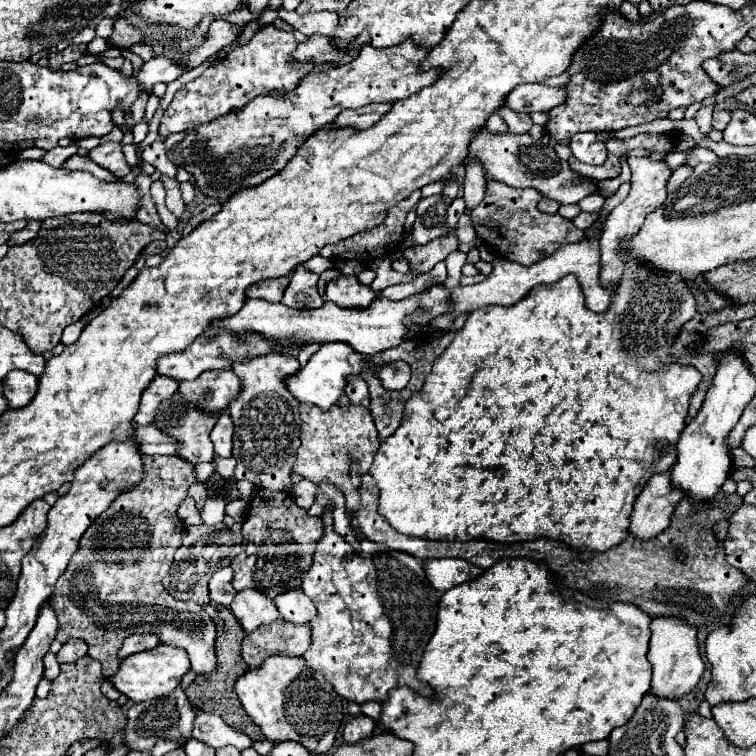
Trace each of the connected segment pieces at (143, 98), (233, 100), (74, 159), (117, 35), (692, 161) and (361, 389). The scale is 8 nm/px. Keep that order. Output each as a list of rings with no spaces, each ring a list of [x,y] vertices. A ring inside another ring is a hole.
[[[141,92],[141,94],[137,96],[137,100],[131,104],[129,112],[131,112],[131,116],[133,116],[133,120],[135,120],[135,122],[141,122],[141,120],[143,120],[147,100],[149,100],[149,94],[147,94],[147,92]]]
[[[265,26],[249,40],[249,44],[245,44],[243,48],[235,48],[233,52],[229,52],[229,56],[209,66],[203,76],[185,84],[175,92],[160,121],[159,134],[166,138],[173,133],[197,128],[199,124],[211,122],[233,110],[243,108],[249,100],[265,92],[273,90],[283,92],[285,88],[293,88],[293,84],[297,84],[297,80],[305,72],[309,72],[309,68],[315,66],[307,64],[305,68],[301,68],[299,64],[291,64],[293,48],[297,48],[293,34],[277,30],[275,26]]]
[[[75,154],[75,156],[71,156],[69,160],[65,160],[63,166],[69,168],[69,170],[85,170],[85,172],[91,172],[93,176],[97,176],[97,178],[101,178],[101,180],[117,180],[117,178],[111,176],[111,172],[105,172],[105,168],[93,164],[93,160],[89,160],[89,156],[83,158],[83,156]]]
[[[125,18],[115,20],[115,30],[113,30],[111,40],[113,40],[117,46],[121,46],[121,48],[131,48],[133,44],[139,42],[139,36],[141,36],[141,30],[133,28]]]
[[[695,146],[695,148],[687,154],[685,164],[691,166],[691,168],[695,168],[697,164],[701,164],[701,162],[713,162],[715,158],[717,158],[717,156],[715,156],[709,148],[705,148],[705,146]]]
[[[349,376],[347,386],[345,386],[345,394],[353,404],[359,406],[369,406],[369,390],[367,390],[367,382],[361,376]]]

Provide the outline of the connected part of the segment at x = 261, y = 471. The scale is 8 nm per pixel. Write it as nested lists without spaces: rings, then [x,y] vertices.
[[[269,352],[257,358],[247,358],[233,364],[233,372],[241,380],[237,398],[229,404],[229,414],[235,424],[233,458],[237,460],[235,480],[249,480],[257,488],[291,490],[291,468],[299,448],[299,400],[285,388],[285,376],[299,370],[293,354]]]

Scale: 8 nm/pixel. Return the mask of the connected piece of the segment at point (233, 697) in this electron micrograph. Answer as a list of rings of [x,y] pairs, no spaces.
[[[217,606],[217,614],[213,616],[213,622],[217,624],[217,638],[215,638],[215,654],[217,654],[217,668],[209,674],[203,674],[203,676],[197,676],[195,682],[185,690],[191,704],[201,708],[203,712],[211,712],[211,714],[217,714],[225,720],[227,726],[231,726],[233,730],[237,732],[243,732],[247,734],[251,740],[263,740],[263,732],[253,724],[253,720],[243,712],[241,708],[241,702],[237,700],[237,694],[233,692],[233,684],[237,682],[239,676],[243,676],[249,666],[243,662],[241,658],[241,640],[245,636],[245,630],[241,628],[241,624],[237,622],[237,618],[233,616],[233,612],[225,606]]]

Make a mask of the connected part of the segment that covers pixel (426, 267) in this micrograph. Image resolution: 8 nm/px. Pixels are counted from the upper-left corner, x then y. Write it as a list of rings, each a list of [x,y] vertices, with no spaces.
[[[453,232],[453,236],[443,236],[441,240],[431,240],[425,246],[409,248],[403,255],[409,260],[411,272],[427,274],[437,262],[445,260],[455,250],[457,250],[457,234]]]

